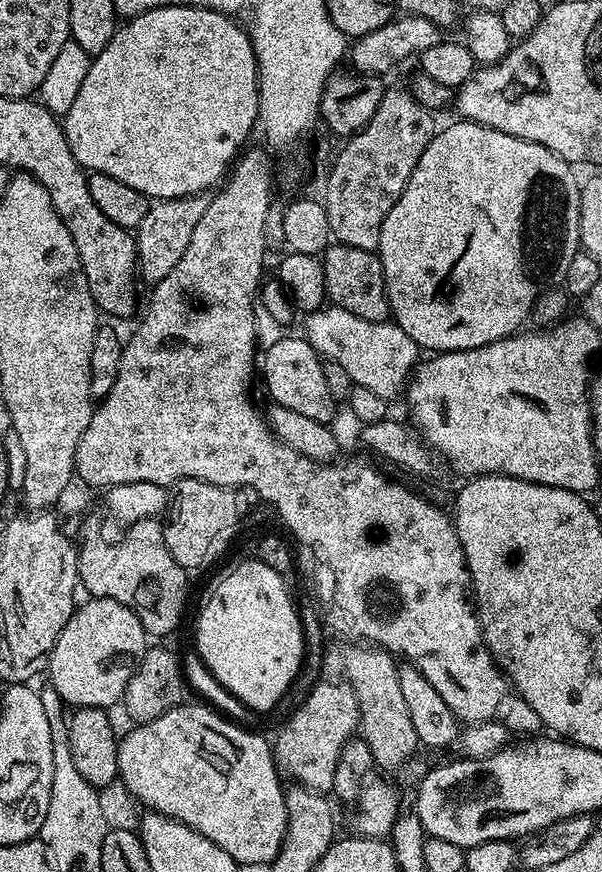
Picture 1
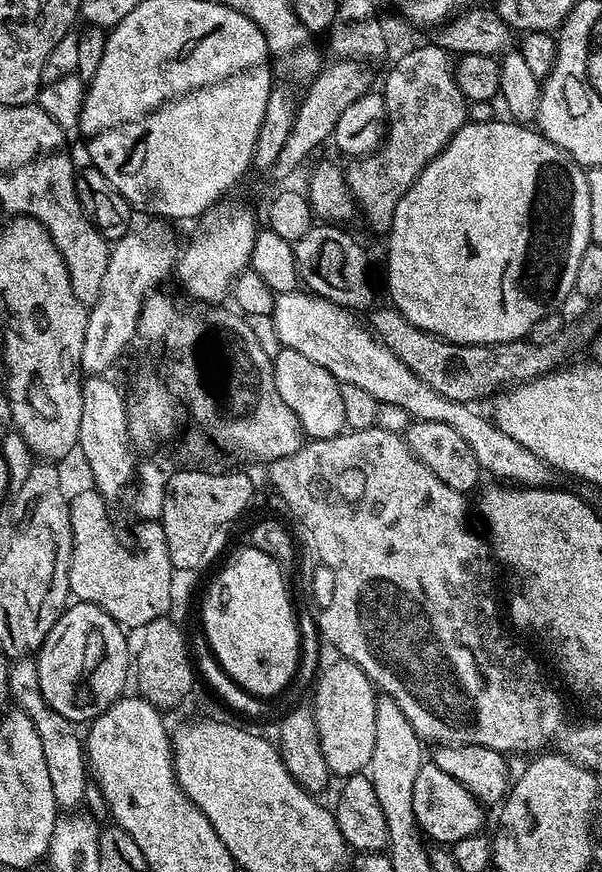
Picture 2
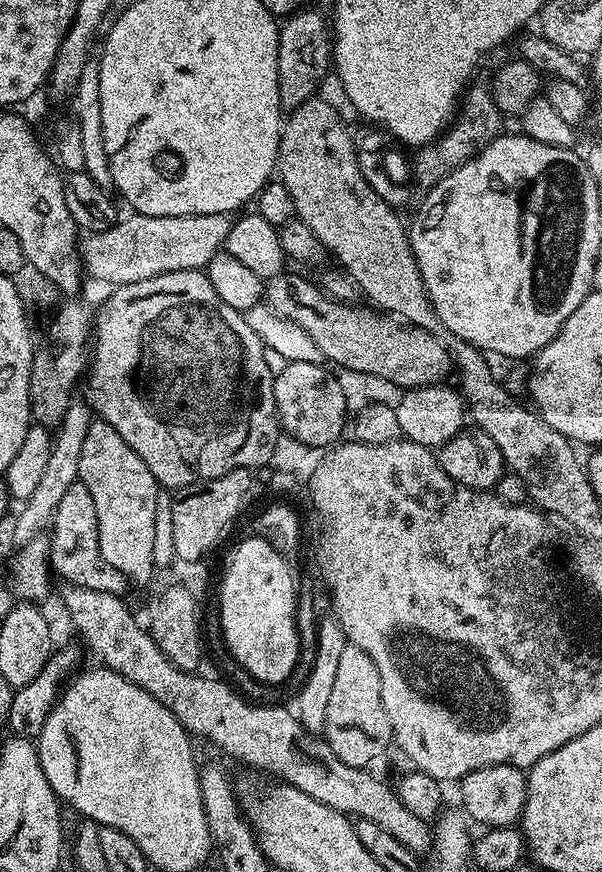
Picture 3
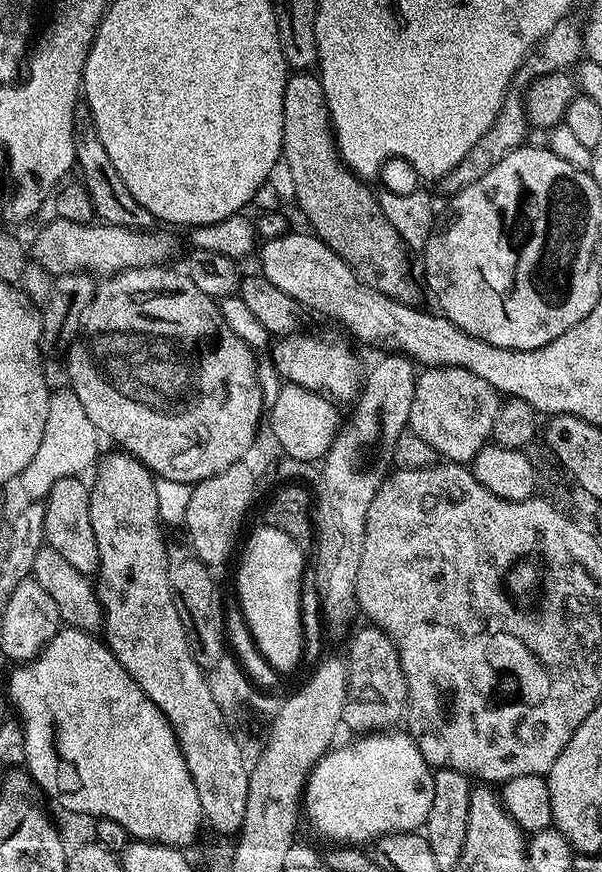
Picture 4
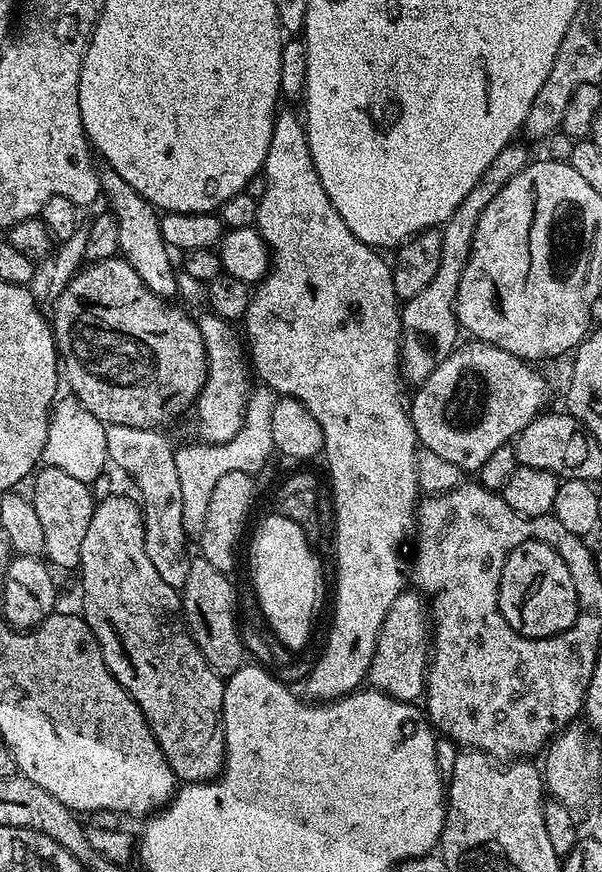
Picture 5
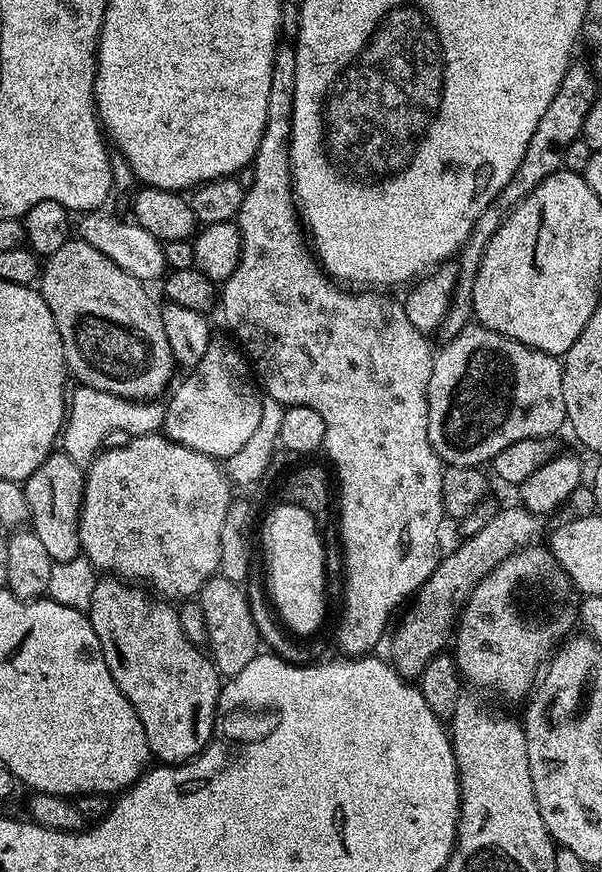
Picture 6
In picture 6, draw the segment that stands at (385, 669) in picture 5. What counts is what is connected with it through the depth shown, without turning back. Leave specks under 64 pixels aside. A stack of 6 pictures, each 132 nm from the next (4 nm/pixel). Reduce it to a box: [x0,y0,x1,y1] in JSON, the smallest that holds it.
[390,506,545,678]

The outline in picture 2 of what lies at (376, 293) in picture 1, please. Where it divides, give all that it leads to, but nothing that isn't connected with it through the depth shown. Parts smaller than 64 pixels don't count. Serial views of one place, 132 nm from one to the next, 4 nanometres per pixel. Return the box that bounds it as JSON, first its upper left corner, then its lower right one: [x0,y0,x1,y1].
[295,224,374,312]

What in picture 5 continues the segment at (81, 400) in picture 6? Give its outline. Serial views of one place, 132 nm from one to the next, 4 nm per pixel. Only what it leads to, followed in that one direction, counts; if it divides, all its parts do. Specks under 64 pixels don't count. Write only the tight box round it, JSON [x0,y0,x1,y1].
[42,394,106,485]

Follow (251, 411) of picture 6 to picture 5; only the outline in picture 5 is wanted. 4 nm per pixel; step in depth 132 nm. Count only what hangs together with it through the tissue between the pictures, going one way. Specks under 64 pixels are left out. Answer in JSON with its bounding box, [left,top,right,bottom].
[104,312,254,591]

